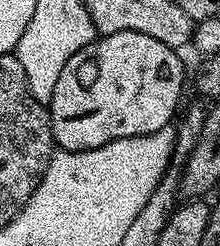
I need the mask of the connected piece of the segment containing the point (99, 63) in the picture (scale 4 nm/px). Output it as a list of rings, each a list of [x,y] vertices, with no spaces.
[[[109,32],[77,50],[65,62],[65,70],[61,70],[57,86],[53,86],[49,111],[54,143],[69,152],[88,152],[114,140],[148,136],[168,127],[180,111],[179,99],[183,96],[183,64],[179,55],[176,49],[165,46],[165,42],[157,42],[157,38],[140,32]]]

